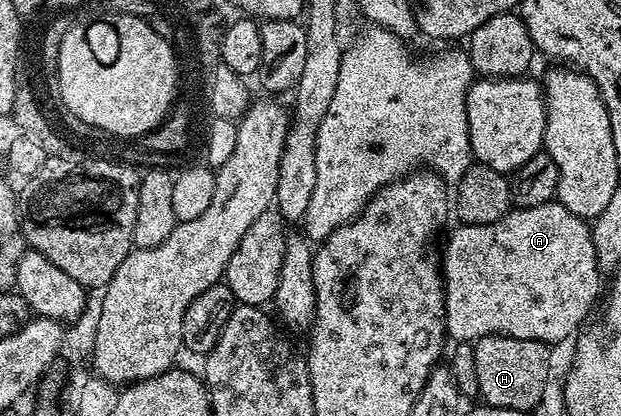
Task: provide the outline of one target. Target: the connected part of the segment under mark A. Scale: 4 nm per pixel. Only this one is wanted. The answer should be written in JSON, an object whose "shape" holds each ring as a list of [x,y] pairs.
{"shape":[[[556,200],[544,202],[538,206],[527,206],[524,208],[513,208],[509,213],[495,220],[494,223],[473,225],[458,225],[458,230],[445,242],[445,254],[443,250],[443,285],[445,288],[445,332],[454,343],[468,342],[470,344],[479,338],[485,338],[489,334],[502,334],[508,338],[519,340],[539,340],[546,344],[561,342],[564,338],[572,339],[582,329],[581,321],[593,310],[597,297],[602,297],[603,282],[601,278],[603,271],[597,266],[597,253],[588,221],[563,208],[563,204]]]}

